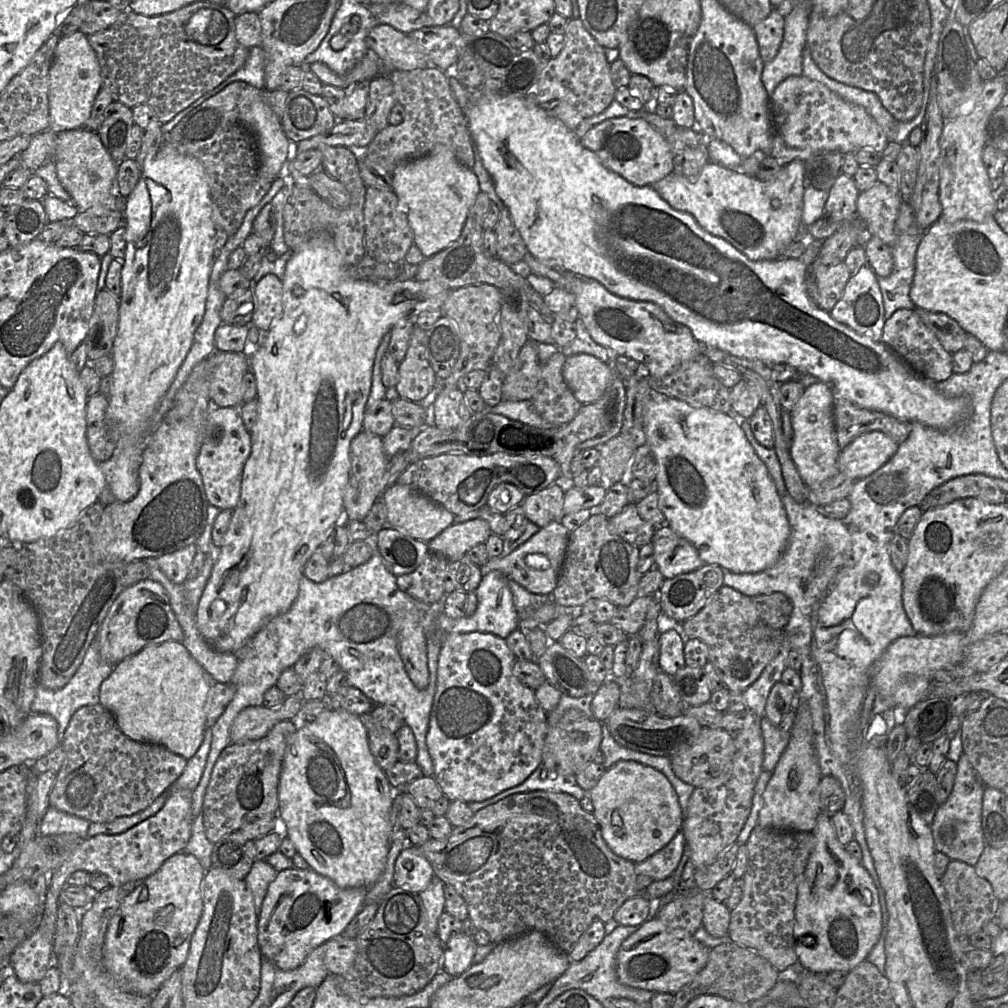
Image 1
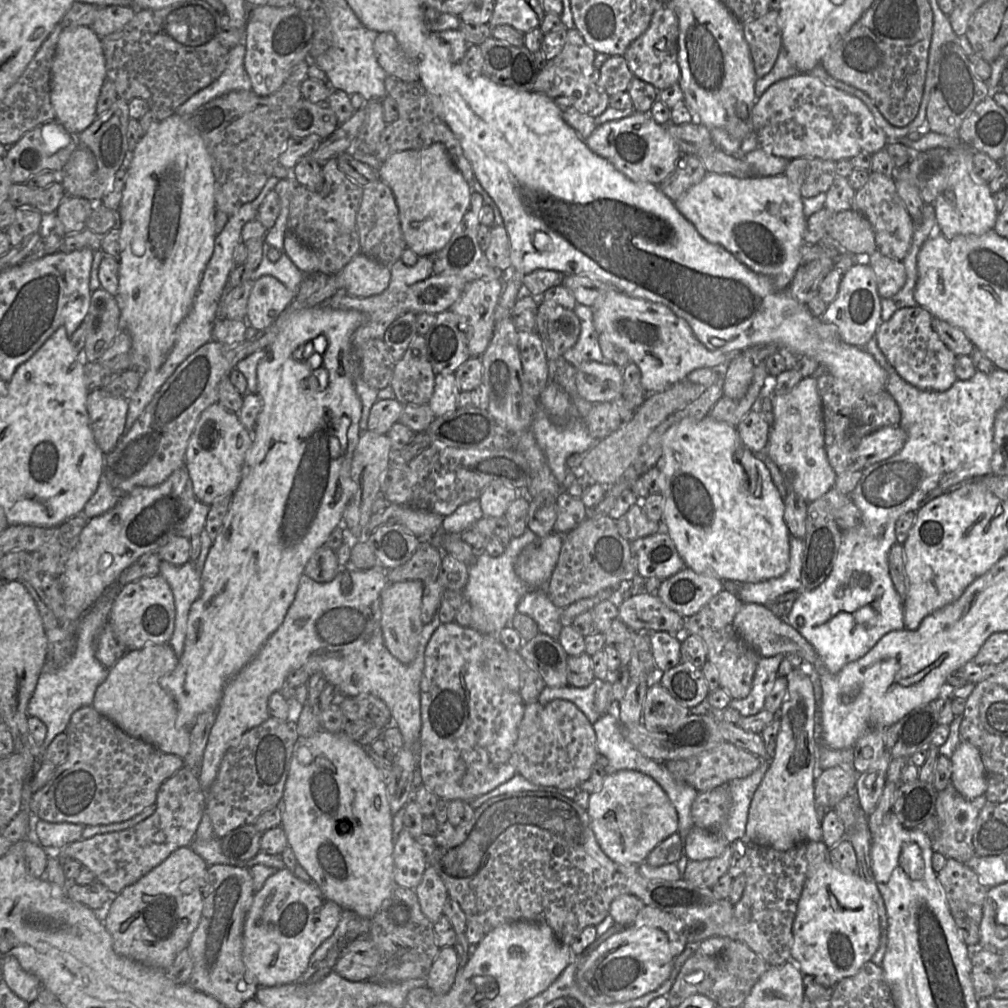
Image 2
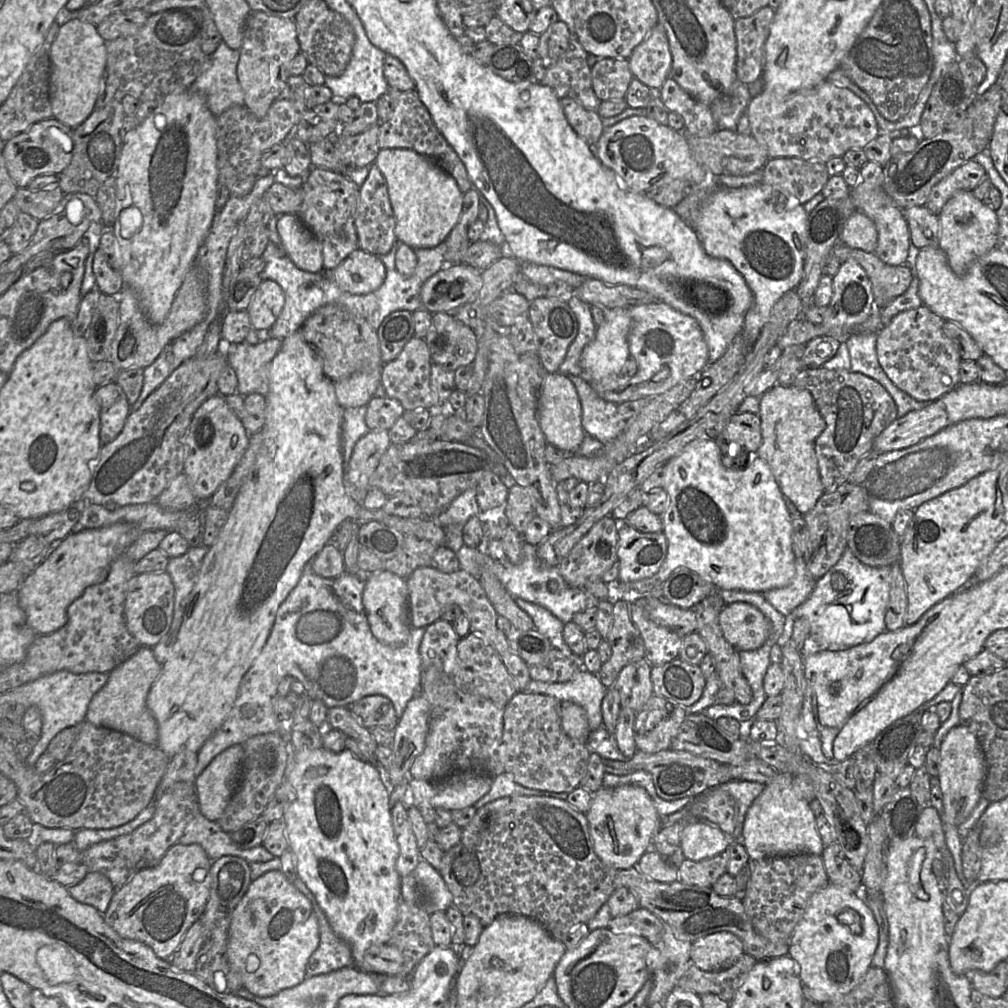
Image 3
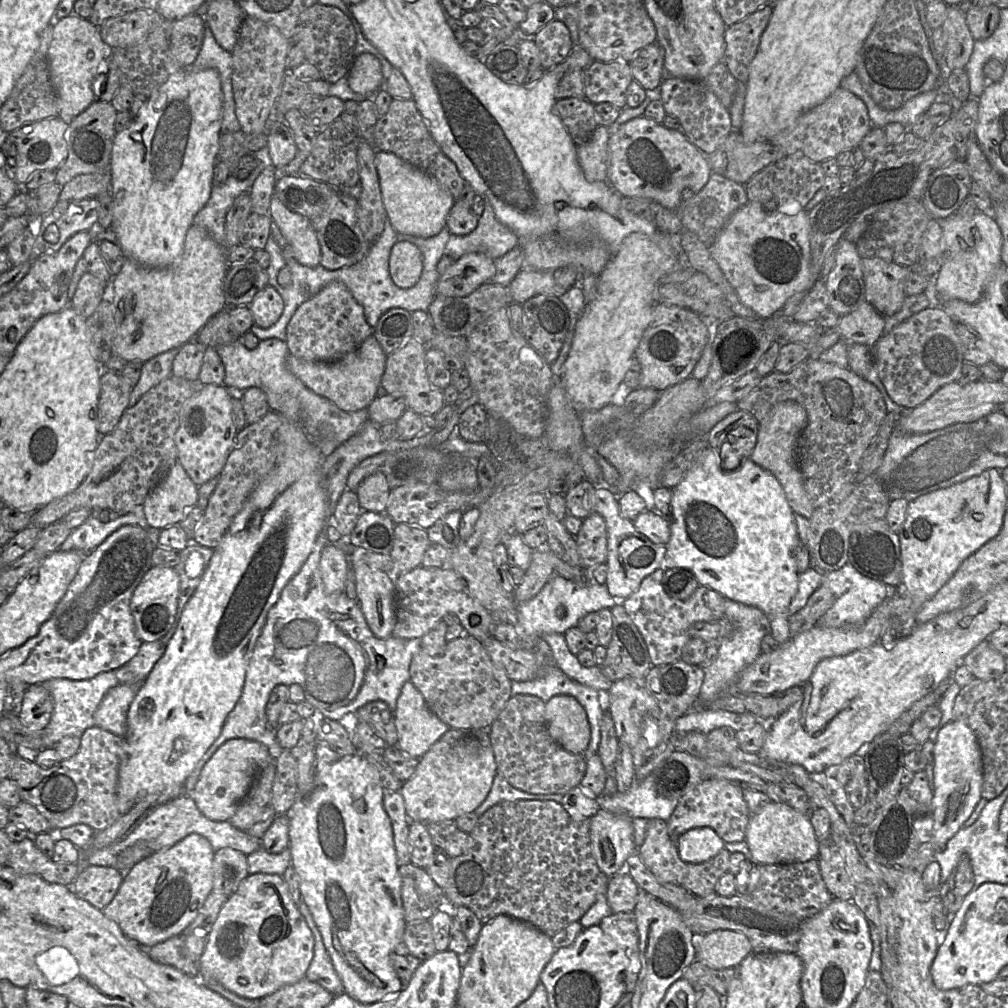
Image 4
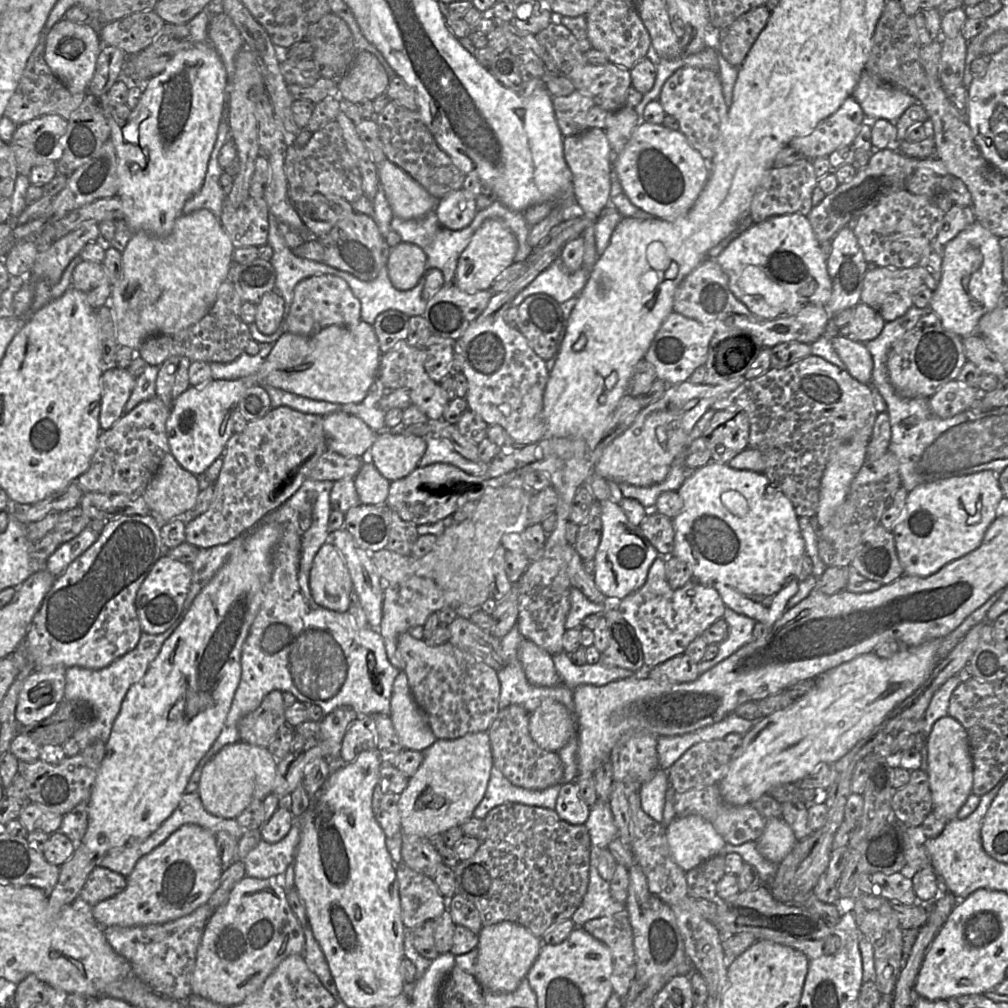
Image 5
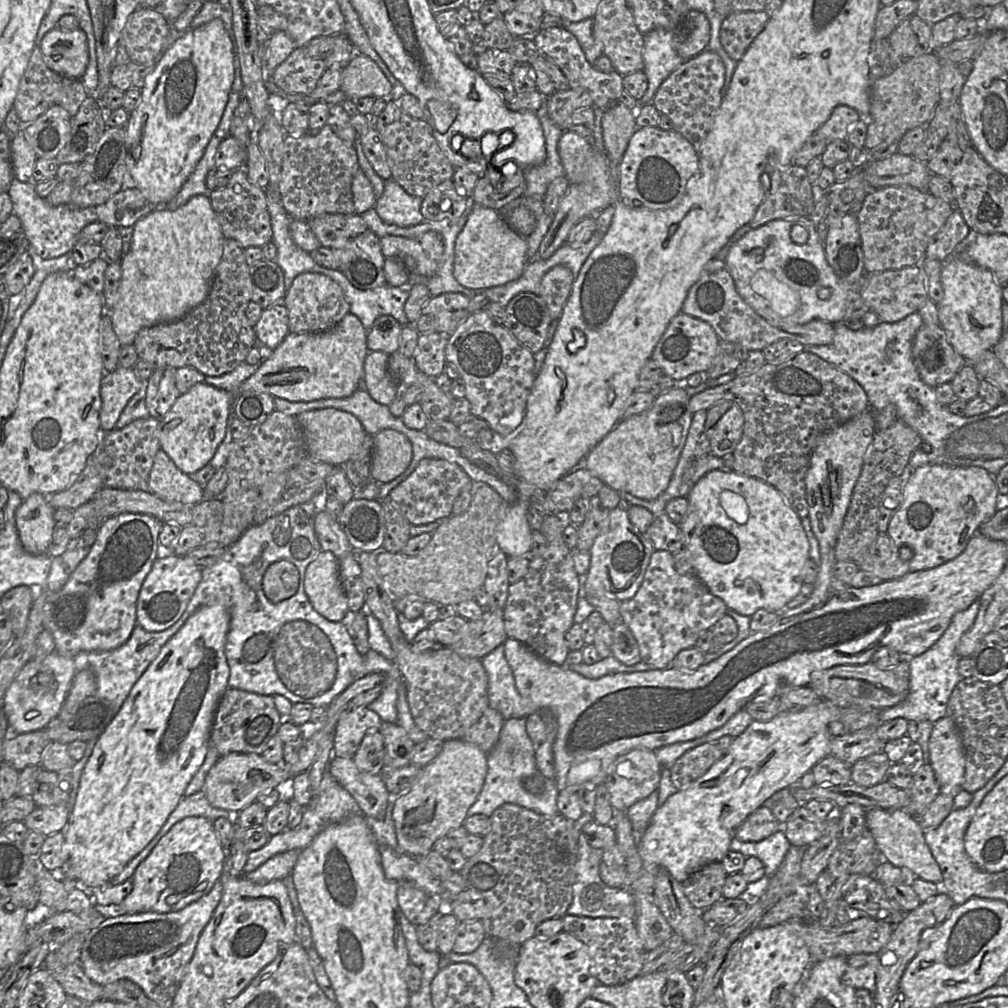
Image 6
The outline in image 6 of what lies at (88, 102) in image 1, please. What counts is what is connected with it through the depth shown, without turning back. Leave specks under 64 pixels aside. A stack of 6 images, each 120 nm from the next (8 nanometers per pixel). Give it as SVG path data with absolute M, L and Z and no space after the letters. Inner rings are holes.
M56 26L44 35L40 49L49 69L81 80L89 62L87 36L81 28L64 31Z

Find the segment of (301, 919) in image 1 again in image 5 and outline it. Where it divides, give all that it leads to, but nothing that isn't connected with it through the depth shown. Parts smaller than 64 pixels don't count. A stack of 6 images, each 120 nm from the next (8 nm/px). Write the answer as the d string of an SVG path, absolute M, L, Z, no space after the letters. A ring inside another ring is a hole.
M245 875L235 884L226 902L214 911L205 926L191 977L192 994L226 1007L239 1004L263 984L283 959L293 954L302 954L304 947L304 928L289 906L282 878L272 876L259 879Z

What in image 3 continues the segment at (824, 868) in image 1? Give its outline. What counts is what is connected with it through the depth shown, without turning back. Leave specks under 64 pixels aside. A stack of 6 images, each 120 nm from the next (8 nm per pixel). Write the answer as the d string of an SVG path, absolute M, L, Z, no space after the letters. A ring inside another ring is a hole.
M829 883L811 897L808 906L795 926L790 939L789 955L798 964L798 976L803 985L810 989L810 996L821 1006L828 1006L832 1000L840 999L853 990L865 976L871 966L873 956L879 942L879 928L872 910L865 900L847 888ZM853 909L858 915L860 932L855 933L854 927L839 921L839 913L848 913Z

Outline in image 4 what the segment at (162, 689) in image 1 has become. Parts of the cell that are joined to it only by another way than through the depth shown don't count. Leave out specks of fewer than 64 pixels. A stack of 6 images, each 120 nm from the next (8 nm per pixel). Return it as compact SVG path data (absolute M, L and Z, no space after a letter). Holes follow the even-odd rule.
M121 684L109 689L93 714L94 726L124 738L128 710L140 685Z

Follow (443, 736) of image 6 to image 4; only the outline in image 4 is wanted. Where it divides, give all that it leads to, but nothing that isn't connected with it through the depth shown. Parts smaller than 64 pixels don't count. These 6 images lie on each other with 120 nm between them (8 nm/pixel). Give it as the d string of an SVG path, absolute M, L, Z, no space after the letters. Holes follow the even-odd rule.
M470 635L448 642L438 656L430 656L420 649L412 658L409 672L410 681L422 694L429 709L450 729L488 731L512 697L512 681L493 663L483 645Z

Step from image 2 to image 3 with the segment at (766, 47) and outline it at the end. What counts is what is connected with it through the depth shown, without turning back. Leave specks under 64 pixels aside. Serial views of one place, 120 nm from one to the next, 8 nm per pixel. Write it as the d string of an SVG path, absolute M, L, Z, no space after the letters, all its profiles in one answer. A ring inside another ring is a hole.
M769 5L752 15L735 20L737 41L736 75L744 84L761 78L765 65L765 45L775 10Z

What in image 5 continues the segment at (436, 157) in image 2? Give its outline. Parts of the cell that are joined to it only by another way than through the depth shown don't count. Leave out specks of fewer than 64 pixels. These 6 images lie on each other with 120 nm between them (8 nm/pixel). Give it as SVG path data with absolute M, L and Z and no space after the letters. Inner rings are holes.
M386 158L377 167L380 187L394 216L417 219L435 209L439 199L396 164Z

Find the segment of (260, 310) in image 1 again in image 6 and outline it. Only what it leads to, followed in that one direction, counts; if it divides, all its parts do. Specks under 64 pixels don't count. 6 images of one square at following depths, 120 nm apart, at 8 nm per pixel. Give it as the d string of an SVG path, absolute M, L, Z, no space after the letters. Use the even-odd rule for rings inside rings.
M281 303L263 309L255 325L257 339L270 350L274 350L289 334L288 311Z

